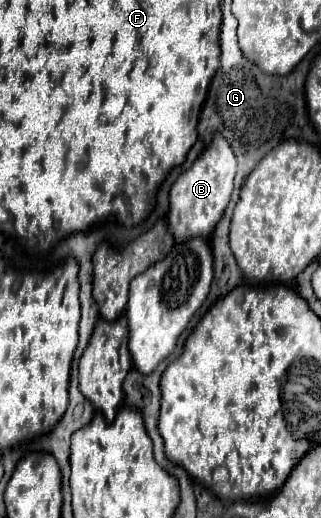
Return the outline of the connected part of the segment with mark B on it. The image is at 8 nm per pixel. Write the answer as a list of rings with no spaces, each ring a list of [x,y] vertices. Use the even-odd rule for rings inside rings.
[[[214,135],[212,143],[194,165],[184,171],[170,189],[170,211],[168,211],[168,227],[176,241],[184,241],[188,237],[210,237],[216,223],[222,219],[230,195],[232,183],[236,175],[236,155],[232,153],[228,141],[222,135]]]

